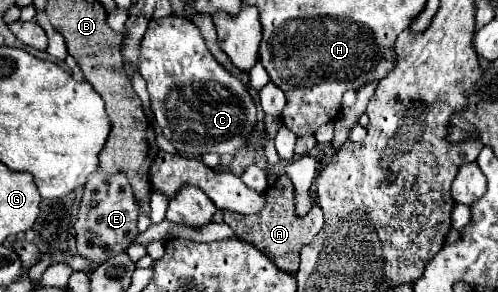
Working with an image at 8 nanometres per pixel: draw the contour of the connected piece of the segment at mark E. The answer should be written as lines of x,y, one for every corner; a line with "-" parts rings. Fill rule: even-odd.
95,172
87,178
83,198
79,204
77,222
75,222
77,254
91,262
91,268
85,270
87,274
91,274
97,266
101,266
101,262
107,262
109,258
113,258
113,254
125,252
131,246
131,242
139,234
137,214
139,214
139,206
135,202
135,196
131,192
131,186
125,174
103,176

